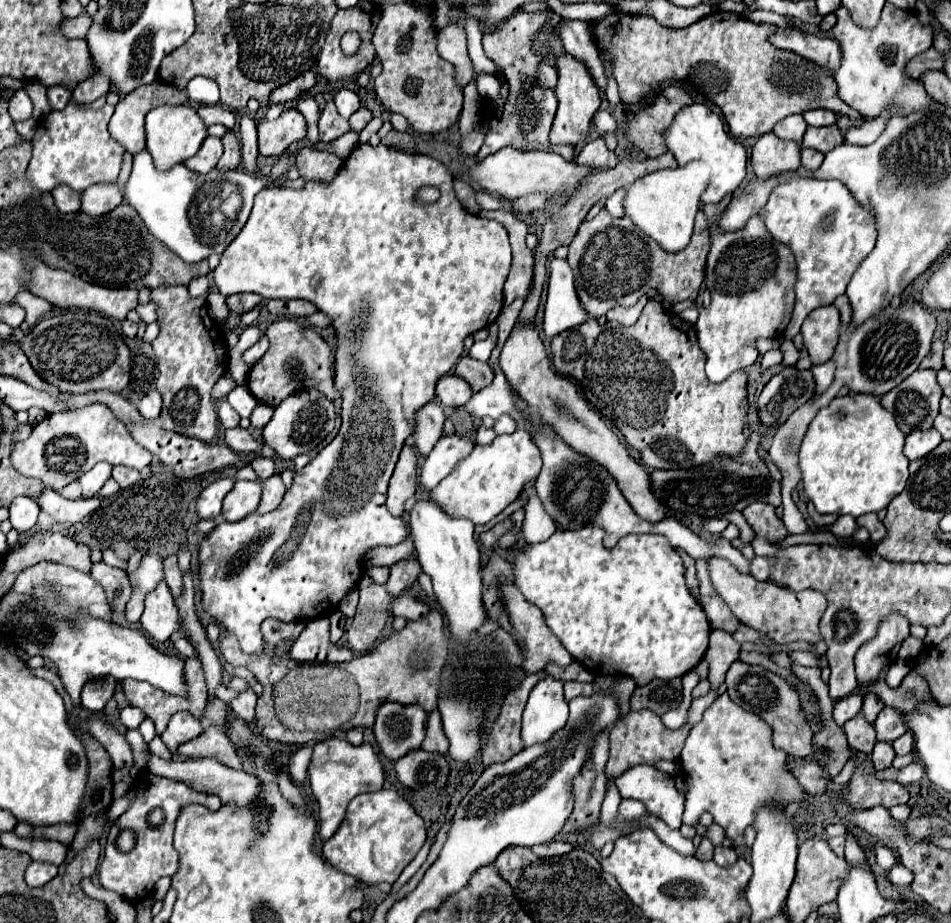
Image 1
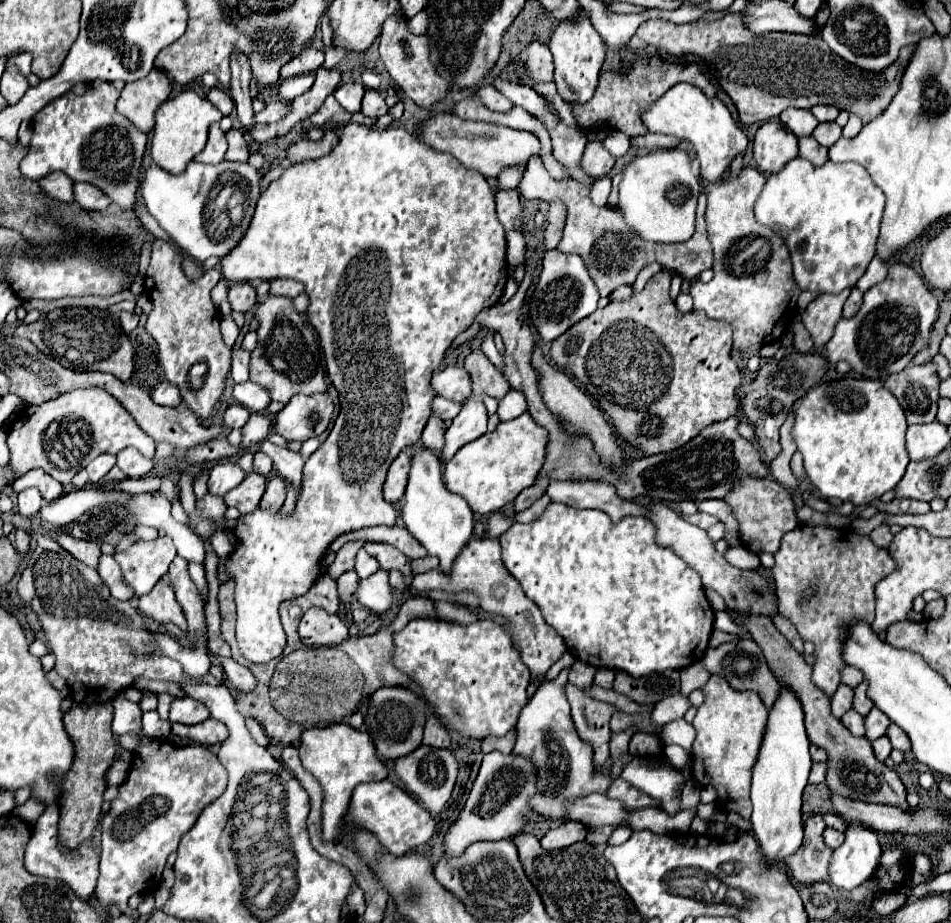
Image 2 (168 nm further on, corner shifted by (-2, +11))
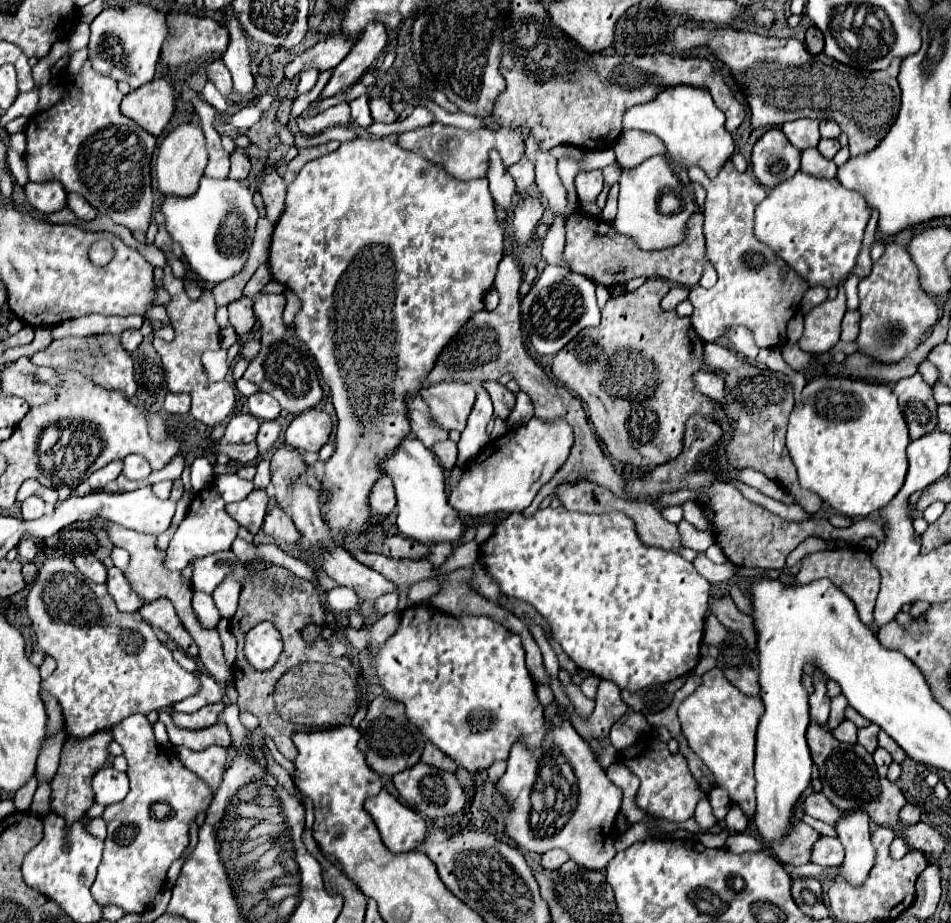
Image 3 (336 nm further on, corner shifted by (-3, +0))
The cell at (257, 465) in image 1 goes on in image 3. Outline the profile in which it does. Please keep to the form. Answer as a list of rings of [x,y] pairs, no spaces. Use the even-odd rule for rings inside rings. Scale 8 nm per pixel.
[[[264,457],[262,461],[258,461],[258,471],[254,477],[254,487],[256,489],[266,489],[270,485],[270,461]]]

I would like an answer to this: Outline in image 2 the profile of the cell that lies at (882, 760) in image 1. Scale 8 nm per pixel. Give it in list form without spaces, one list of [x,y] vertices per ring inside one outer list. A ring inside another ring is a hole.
[[[887,736],[877,738],[877,740],[873,742],[873,750],[875,750],[875,756],[883,762],[883,760],[889,756],[889,752],[891,752],[891,742],[889,742],[889,738],[887,738]]]

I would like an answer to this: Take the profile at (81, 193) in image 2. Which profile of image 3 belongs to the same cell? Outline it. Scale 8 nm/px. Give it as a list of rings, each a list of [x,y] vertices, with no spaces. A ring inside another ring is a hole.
[[[68,193],[68,207],[72,209],[72,213],[74,213],[78,219],[90,221],[90,219],[96,219],[96,217],[98,217],[98,211],[96,211],[84,197],[80,197],[80,195],[76,195],[76,193]]]

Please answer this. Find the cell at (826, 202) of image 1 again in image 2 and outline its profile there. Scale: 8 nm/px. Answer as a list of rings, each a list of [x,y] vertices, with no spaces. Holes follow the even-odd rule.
[[[797,156],[781,172],[769,176],[765,188],[755,202],[755,218],[759,220],[759,224],[769,226],[779,232],[779,236],[783,236],[793,258],[795,282],[801,290],[839,294],[841,290],[857,284],[857,280],[867,270],[871,258],[875,256],[883,208],[883,192],[873,184],[871,176],[867,176],[867,172],[859,168],[859,164],[835,164],[829,160],[823,166],[813,166],[805,158]]]

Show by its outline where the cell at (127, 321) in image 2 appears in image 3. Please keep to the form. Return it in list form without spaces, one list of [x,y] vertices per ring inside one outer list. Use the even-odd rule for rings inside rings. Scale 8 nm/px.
[[[126,329],[126,331],[122,333],[122,345],[124,345],[124,349],[126,349],[128,353],[132,353],[132,351],[140,345],[140,341],[142,341],[142,333],[136,331],[136,329]]]

